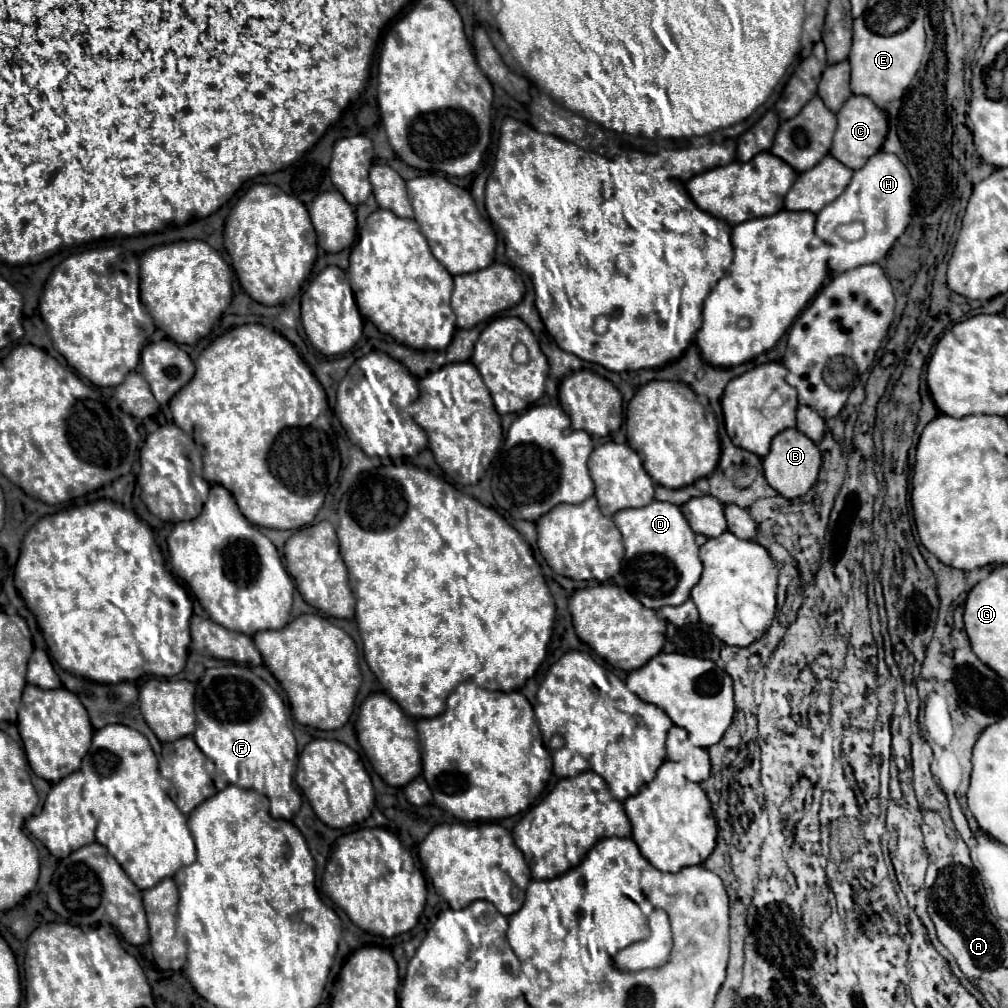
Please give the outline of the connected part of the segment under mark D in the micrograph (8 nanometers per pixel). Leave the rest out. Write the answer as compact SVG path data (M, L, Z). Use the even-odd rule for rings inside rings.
M653 500L651 504L635 510L621 510L613 516L619 532L623 534L625 558L621 574L627 580L627 590L647 608L659 610L661 606L683 604L693 586L701 578L701 560L697 556L699 546L695 544L695 532L681 514L679 506L671 502Z

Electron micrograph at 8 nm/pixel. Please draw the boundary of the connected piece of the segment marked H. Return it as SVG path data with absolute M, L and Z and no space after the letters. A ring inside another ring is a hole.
M877 152L867 160L863 168L855 170L853 180L849 182L845 192L817 214L817 224L815 224L817 236L835 246L835 256L829 260L829 266L835 272L843 272L863 264L875 264L881 258L885 258L893 242L909 226L911 192L913 192L913 182L911 182L909 170L895 154ZM855 220L863 222L865 236L859 242L845 242L837 238L835 228L839 224L849 224Z

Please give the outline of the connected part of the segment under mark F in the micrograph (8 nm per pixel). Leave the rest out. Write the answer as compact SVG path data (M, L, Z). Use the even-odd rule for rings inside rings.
M227 664L209 668L197 682L195 714L197 730L193 738L215 764L213 782L217 790L223 790L227 784L257 790L269 798L273 818L291 820L301 806L301 796L293 784L297 742L281 696L247 666Z

